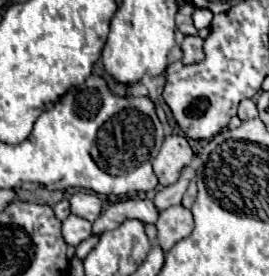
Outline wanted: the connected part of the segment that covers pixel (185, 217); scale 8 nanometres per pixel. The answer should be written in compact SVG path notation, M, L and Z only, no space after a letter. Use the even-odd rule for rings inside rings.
M171 206L159 214L157 220L157 242L167 252L179 240L187 238L193 230L193 216L191 210L183 206Z

